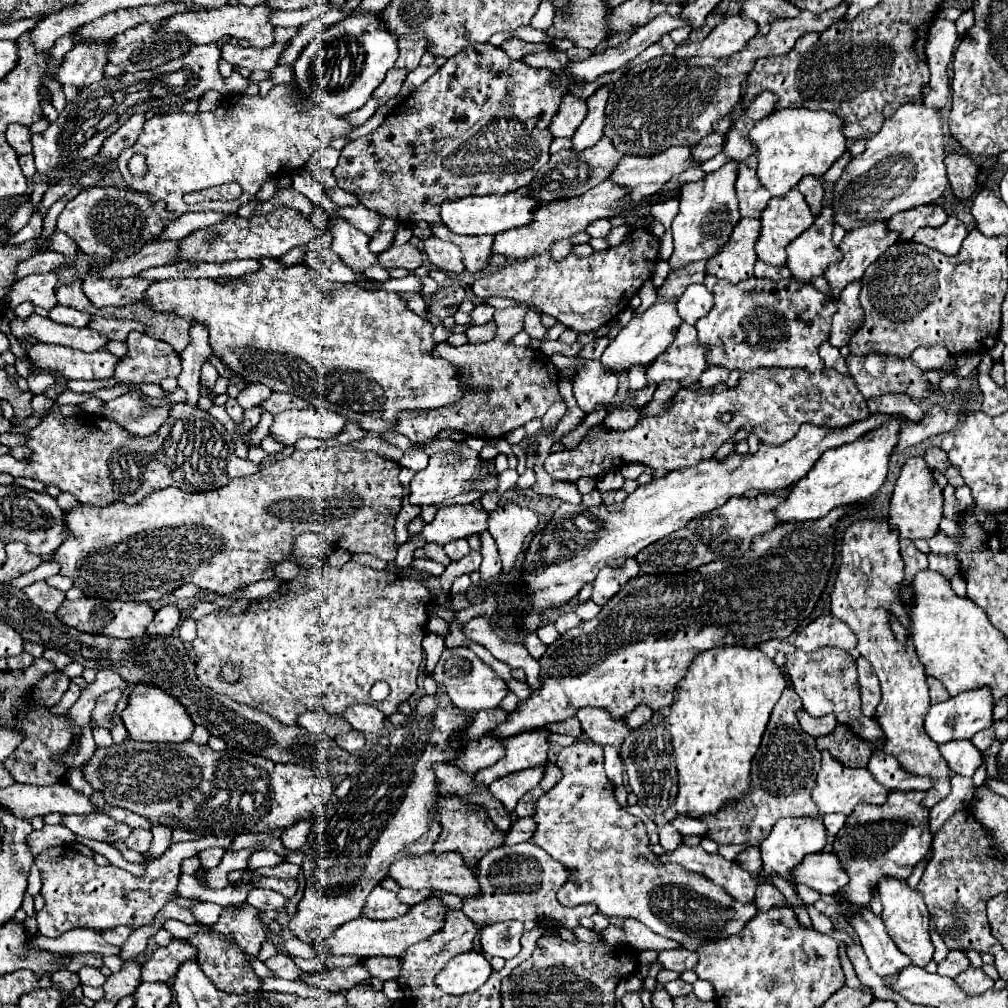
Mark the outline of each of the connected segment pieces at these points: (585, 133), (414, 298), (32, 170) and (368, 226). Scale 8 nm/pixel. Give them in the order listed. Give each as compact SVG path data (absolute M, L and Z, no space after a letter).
M610 86L600 88L596 94L592 94L586 104L588 104L588 112L586 112L586 120L582 122L582 126L574 132L572 136L572 148L582 152L588 146L596 144L602 138L602 128L604 128L604 106L606 106L606 96L610 92Z
M398 292L398 296L406 300L406 304L408 304L408 308L410 308L412 312L416 312L416 314L422 316L422 318L428 316L428 314L426 314L426 304L424 304L424 300L422 300L422 296L420 296L418 292Z
M27 154L19 157L19 164L21 166L23 174L27 178L33 177L37 172L37 169L34 163L34 157L32 154Z
M348 206L348 208L338 208L336 212L340 218L346 218L348 222L352 222L358 230L362 230L366 236L374 236L374 232L380 230L382 226L382 216L378 212L372 212L368 208L360 206Z

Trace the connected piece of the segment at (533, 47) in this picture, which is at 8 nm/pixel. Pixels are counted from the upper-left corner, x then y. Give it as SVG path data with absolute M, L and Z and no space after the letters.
M510 38L502 44L502 50L512 58L512 60L520 60L522 56L526 54L534 54L534 52L544 52L546 50L546 42L540 42L540 44L530 44L530 42L524 42L520 38Z

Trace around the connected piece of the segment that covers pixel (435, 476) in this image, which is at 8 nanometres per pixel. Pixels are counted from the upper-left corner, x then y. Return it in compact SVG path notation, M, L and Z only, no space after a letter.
M466 444L460 446L458 454L456 452L438 452L430 456L430 462L424 470L416 472L416 476L410 482L410 504L414 506L430 506L430 504L440 504L446 498L454 498L462 492L468 490L482 490L482 492L492 492L496 488L496 476L492 476L486 468L486 462L480 460L478 452L470 450Z

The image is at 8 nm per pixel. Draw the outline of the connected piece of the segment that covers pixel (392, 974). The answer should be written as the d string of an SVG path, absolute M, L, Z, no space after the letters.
M376 956L372 960L364 960L362 962L364 968L368 968L370 976L372 978L378 978L382 982L386 980L394 980L400 972L400 966L398 966L398 958L384 958L384 956Z

